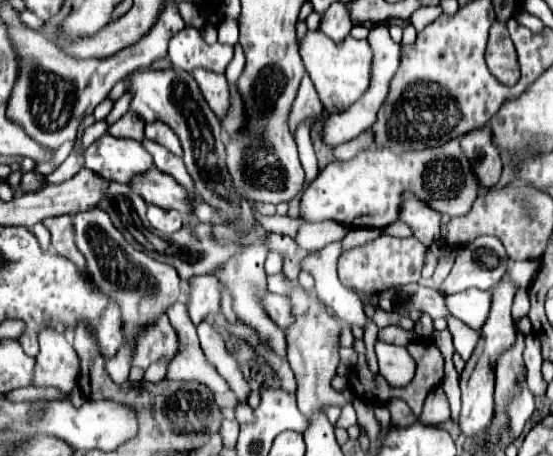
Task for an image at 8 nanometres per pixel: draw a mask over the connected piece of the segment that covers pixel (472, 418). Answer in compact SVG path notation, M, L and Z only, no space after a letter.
M505 276L495 288L495 298L491 304L491 316L487 318L487 324L481 328L481 340L471 356L471 360L465 366L465 372L461 376L461 418L459 418L459 426L463 430L465 436L473 438L479 436L487 424L493 418L493 394L495 394L495 364L499 360L499 356L513 346L515 342L515 322L511 318L511 304L513 304L513 296L515 296L515 286L509 282L509 276Z

